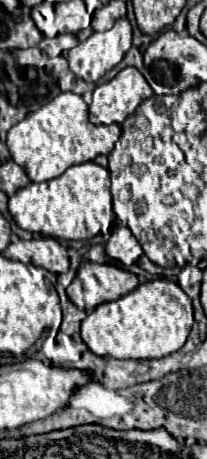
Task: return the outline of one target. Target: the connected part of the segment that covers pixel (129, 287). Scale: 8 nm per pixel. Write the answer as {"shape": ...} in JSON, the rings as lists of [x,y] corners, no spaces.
{"shape":[[[86,261],[68,286],[70,300],[84,312],[92,312],[98,304],[118,300],[138,286],[136,274],[112,264]]]}

